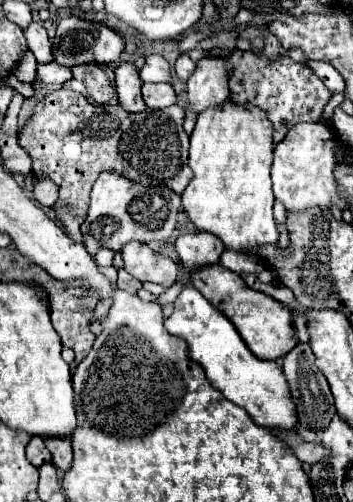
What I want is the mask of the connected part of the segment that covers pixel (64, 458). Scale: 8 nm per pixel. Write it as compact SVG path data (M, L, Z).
M46 439L46 447L52 453L52 463L60 471L68 471L72 461L72 439Z

